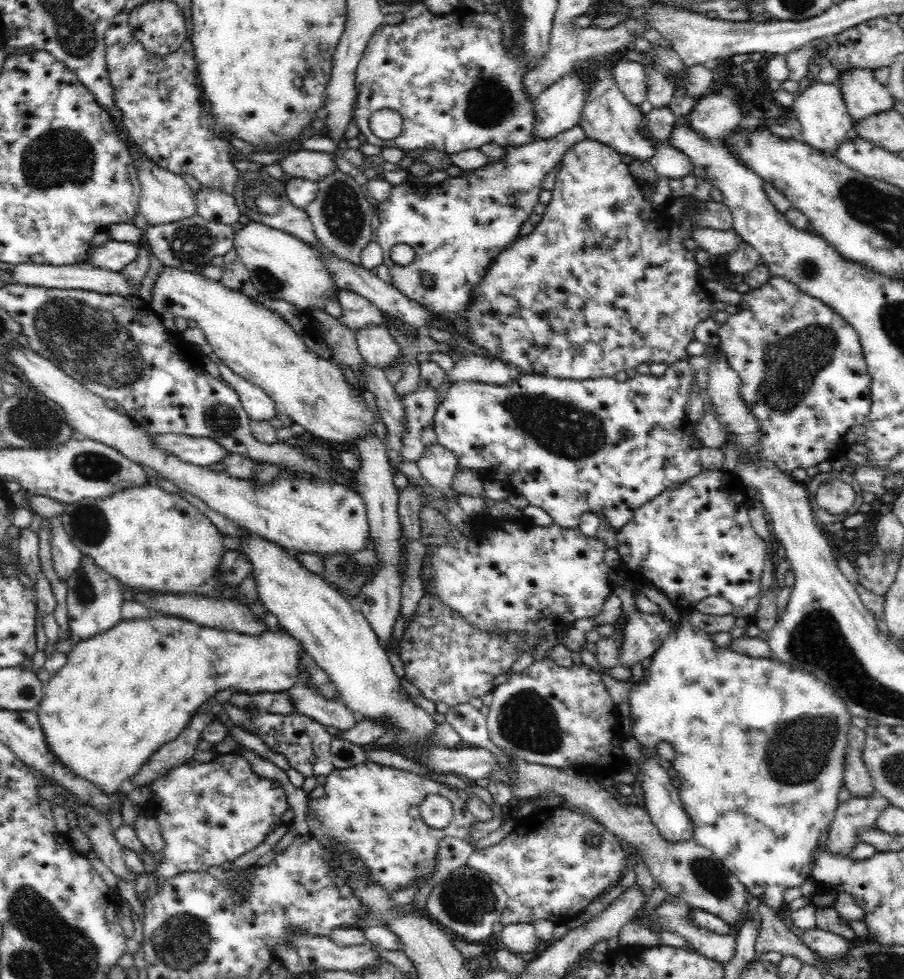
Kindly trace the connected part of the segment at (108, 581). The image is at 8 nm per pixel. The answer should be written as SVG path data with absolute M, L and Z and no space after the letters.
M83 555L78 568L67 580L69 630L80 640L111 629L122 621L121 608L126 601L124 586L119 580L100 568L92 558Z

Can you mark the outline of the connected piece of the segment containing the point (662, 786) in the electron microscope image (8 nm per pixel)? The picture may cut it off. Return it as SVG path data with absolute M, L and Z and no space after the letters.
M648 758L641 765L639 780L643 788L644 807L651 816L651 821L660 831L662 838L668 842L689 841L693 838L693 822L690 820L688 813L684 810L678 790L672 785L667 771L660 767L660 761L654 758Z

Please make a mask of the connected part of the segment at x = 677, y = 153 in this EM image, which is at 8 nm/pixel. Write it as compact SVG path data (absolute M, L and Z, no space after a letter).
M656 145L655 155L649 161L658 175L670 180L692 175L696 167L686 154L670 145Z

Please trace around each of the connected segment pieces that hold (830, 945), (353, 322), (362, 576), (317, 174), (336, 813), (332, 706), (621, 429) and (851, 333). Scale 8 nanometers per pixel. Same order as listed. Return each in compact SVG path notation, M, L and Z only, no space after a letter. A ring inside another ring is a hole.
M816 926L802 930L800 940L812 951L820 956L826 956L826 959L830 960L844 956L849 950L848 944L850 943L842 936L818 929Z
M338 290L337 297L342 300L342 318L340 322L348 326L352 332L364 326L378 326L381 324L383 313L370 301L347 290Z
M369 532L366 547L362 551L320 555L323 561L320 577L348 600L356 598L381 565L376 553L376 542L377 538L372 538Z
M304 149L293 150L285 154L276 164L291 178L307 178L316 181L337 168L334 155L336 154Z
M366 761L362 764L352 766L349 769L334 769L326 777L324 784L326 794L324 796L309 800L307 808L307 823L312 834L321 846L323 859L336 871L334 855L330 853L330 841L335 840L348 854L357 854L359 860L363 860L365 870L373 876L373 880L381 886L388 894L392 894L396 888L414 884L414 878L425 876L430 878L436 868L436 850L438 842L444 836L453 836L465 840L468 838L468 830L475 821L466 804L456 793L454 787L444 785L416 774L399 770L390 766L378 765ZM429 794L438 794L446 797L452 803L452 820L446 828L440 830L430 828L421 817L420 804Z
M304 682L296 683L296 686L287 691L298 713L308 716L325 727L333 726L338 730L350 730L358 724L355 713L344 703L340 700L324 699L320 692L312 691Z
M687 359L669 364L661 376L632 372L624 382L619 382L616 377L571 381L522 373L516 374L516 378L512 378L508 384L462 381L450 386L443 400L438 402L430 428L436 435L438 445L446 448L456 457L456 468L466 468L484 482L500 483L506 492L523 496L528 501L528 505L546 511L553 524L566 529L577 528L584 514L594 514L613 530L620 530L632 519L634 512L640 509L640 506L652 501L671 485L683 484L703 470L699 452L704 446L697 437L695 424L686 415L686 403L694 392L695 384L695 372Z
M771 278L767 284L760 288L749 289L744 293L740 304L737 305L737 312L730 315L728 322L722 325L718 331L720 342L717 348L722 351L722 355L726 357L728 365L736 371L736 377L740 378L740 397L744 401L744 405L748 407L748 411L756 417L758 421L758 453L760 453L760 461L770 461L774 465L775 470L783 474L791 474L796 469L807 471L810 467L817 467L821 462L834 460L840 457L838 453L838 444L852 426L860 426L866 422L866 414L868 414L868 406L870 406L870 375L866 373L866 363L862 356L862 347L858 340L858 335L852 325L849 325L836 311L824 305L822 301L810 297L796 286L787 282L784 278Z

